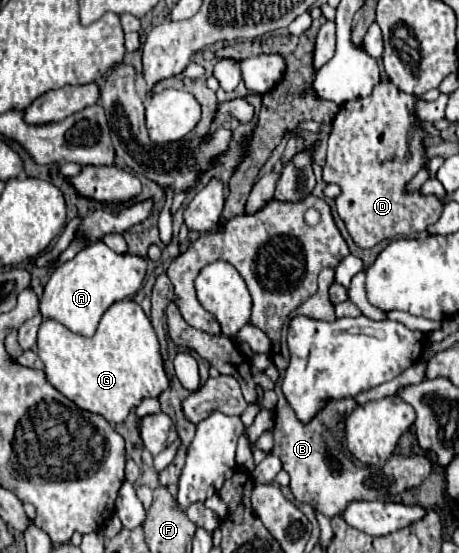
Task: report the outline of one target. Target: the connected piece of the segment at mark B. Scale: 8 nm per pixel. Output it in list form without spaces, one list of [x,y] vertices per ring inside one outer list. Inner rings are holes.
[[[280,382],[276,386],[278,394],[278,406],[276,406],[276,426],[274,426],[274,436],[276,430],[280,430],[280,460],[284,470],[290,474],[290,490],[296,500],[310,504],[312,508],[320,510],[324,516],[340,516],[342,510],[354,500],[382,500],[390,494],[400,494],[408,488],[420,486],[426,476],[430,474],[430,460],[426,456],[392,456],[386,466],[376,468],[372,466],[372,482],[370,482],[370,466],[362,466],[360,462],[352,460],[352,454],[346,448],[344,442],[344,416],[348,416],[354,408],[354,400],[332,400],[328,406],[310,422],[302,424],[288,400],[284,398],[280,390]],[[342,424],[340,430],[336,426]],[[336,438],[339,438],[336,444]],[[328,446],[328,448],[326,448]]]

